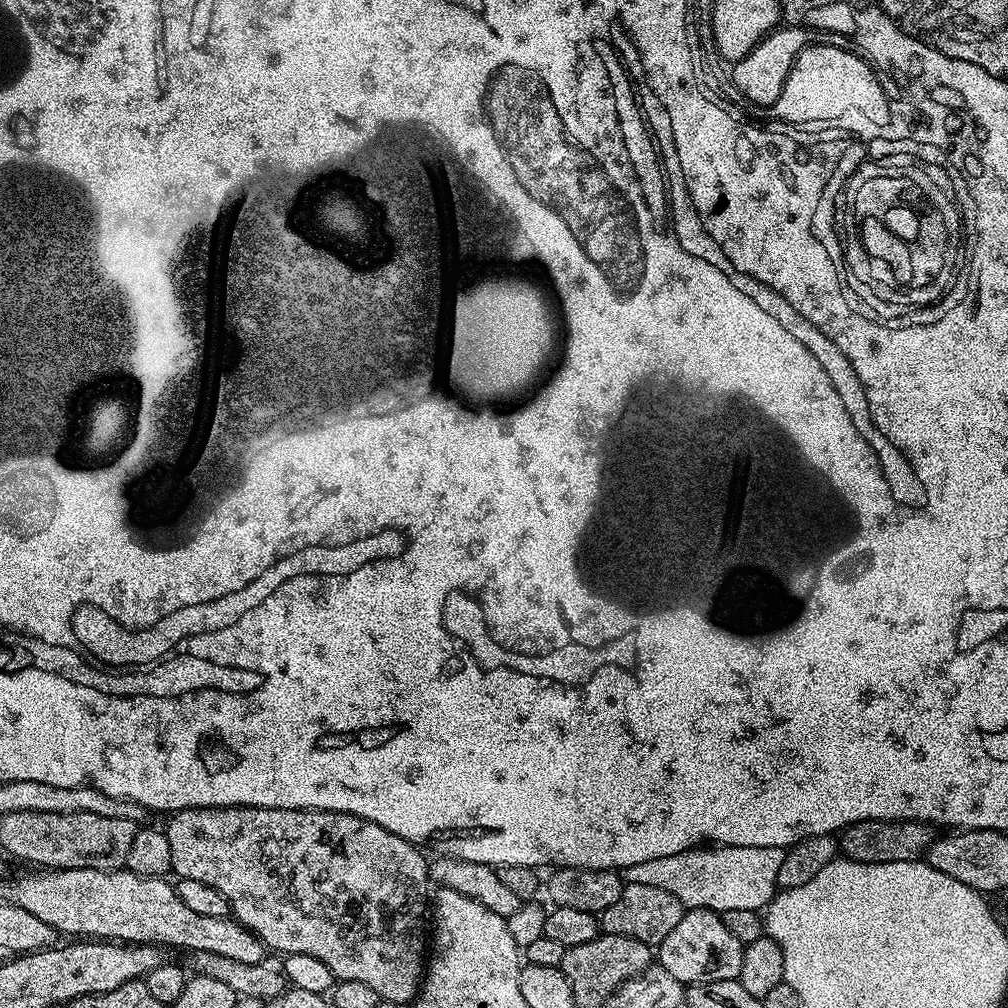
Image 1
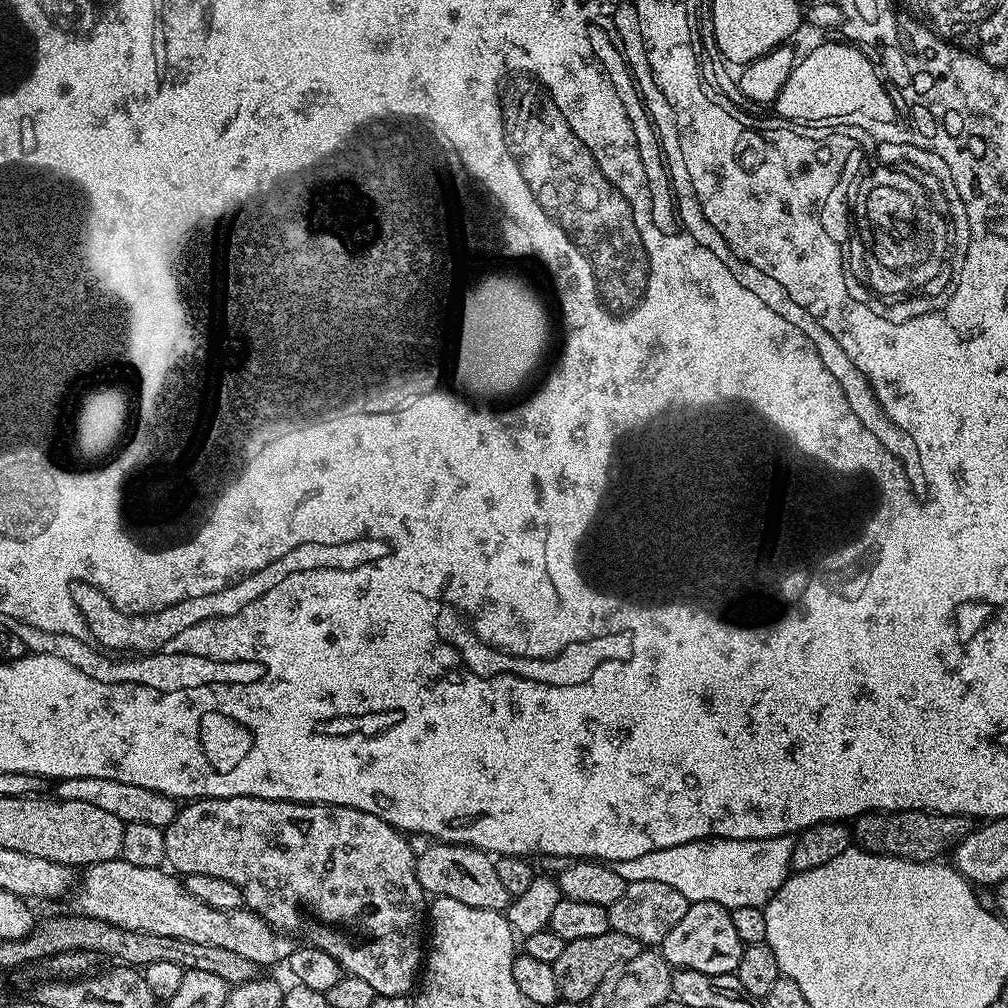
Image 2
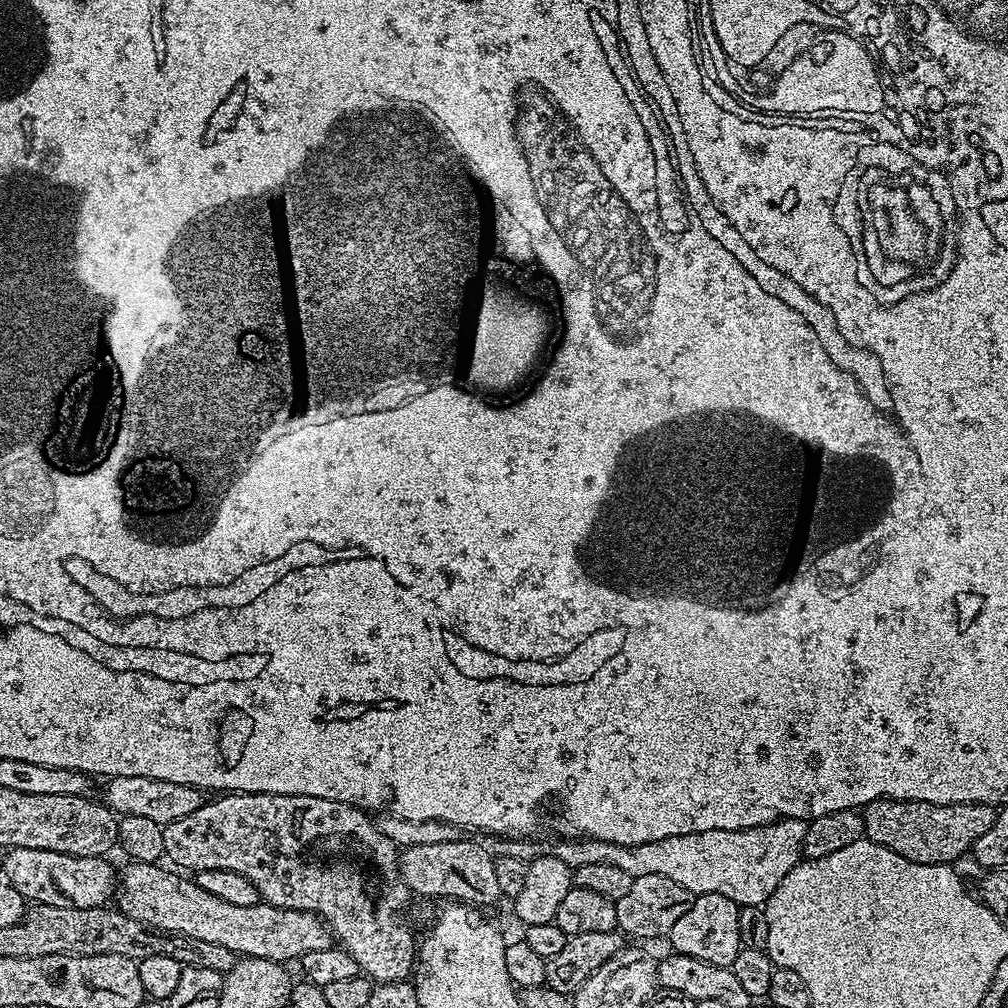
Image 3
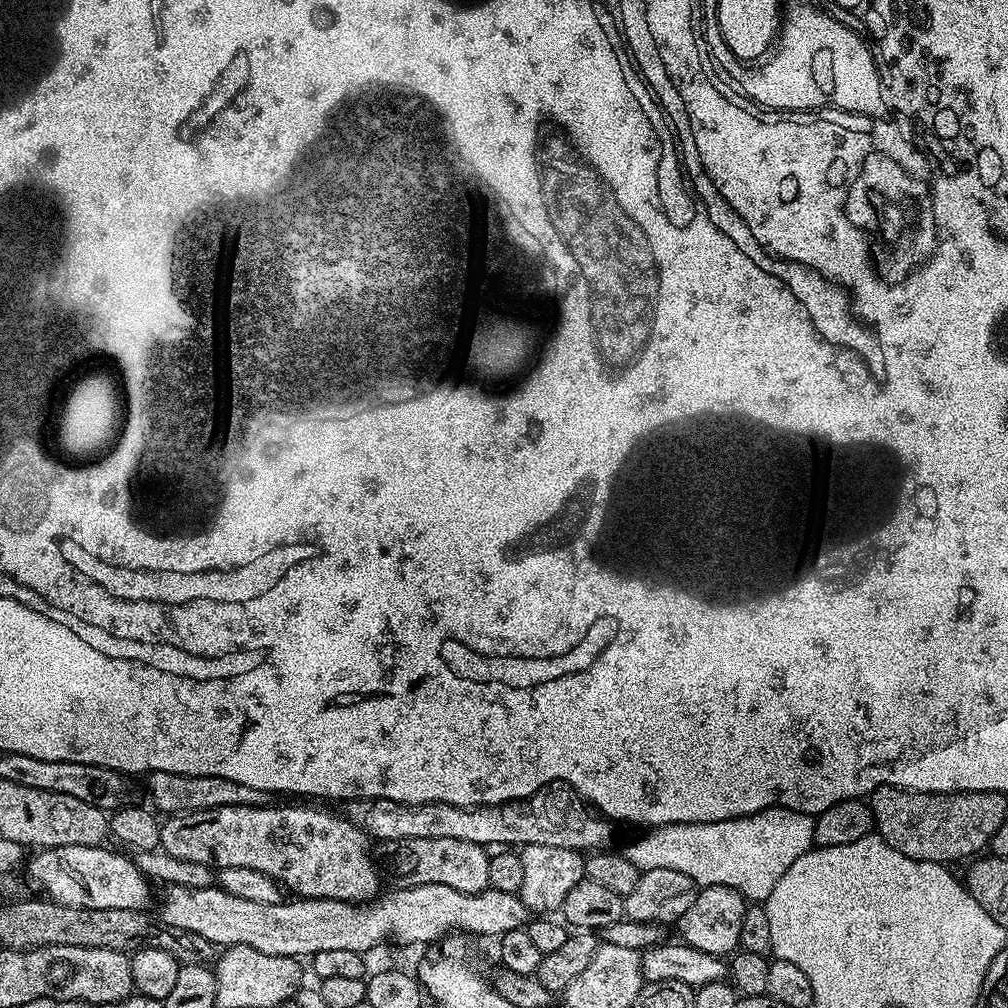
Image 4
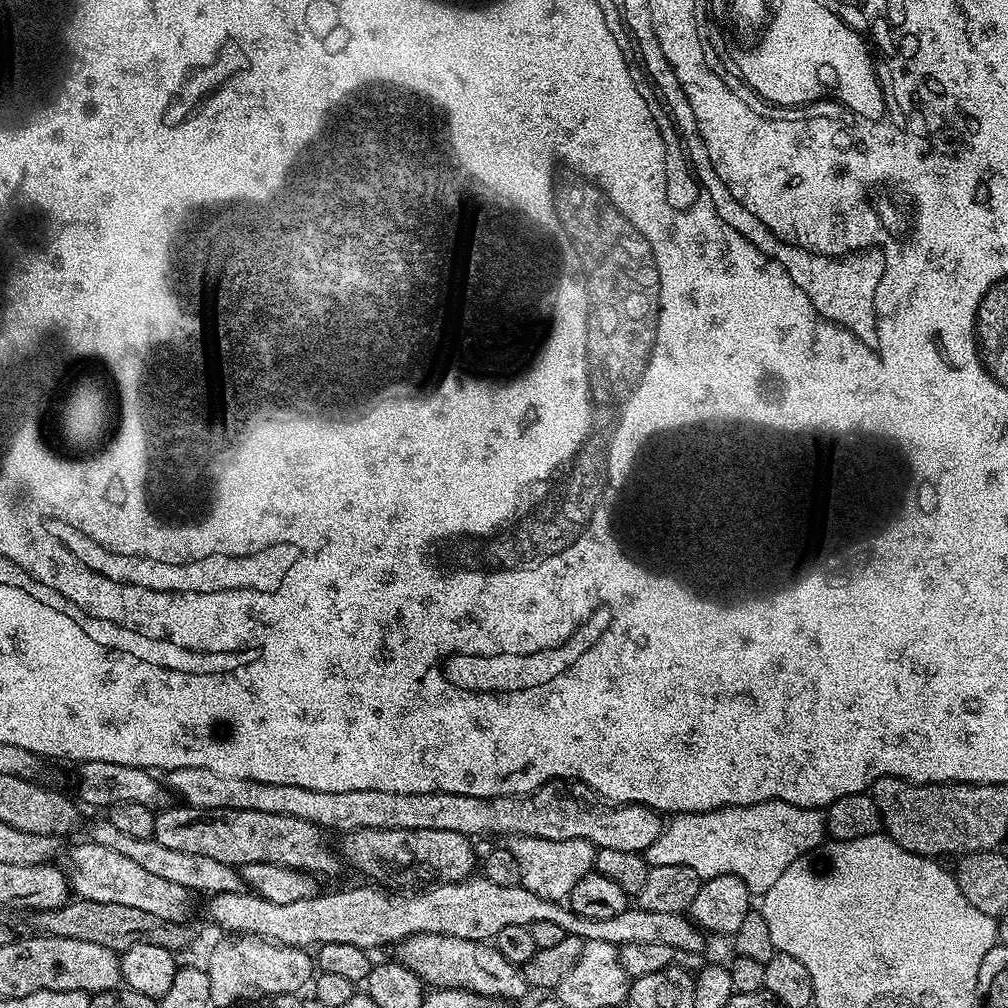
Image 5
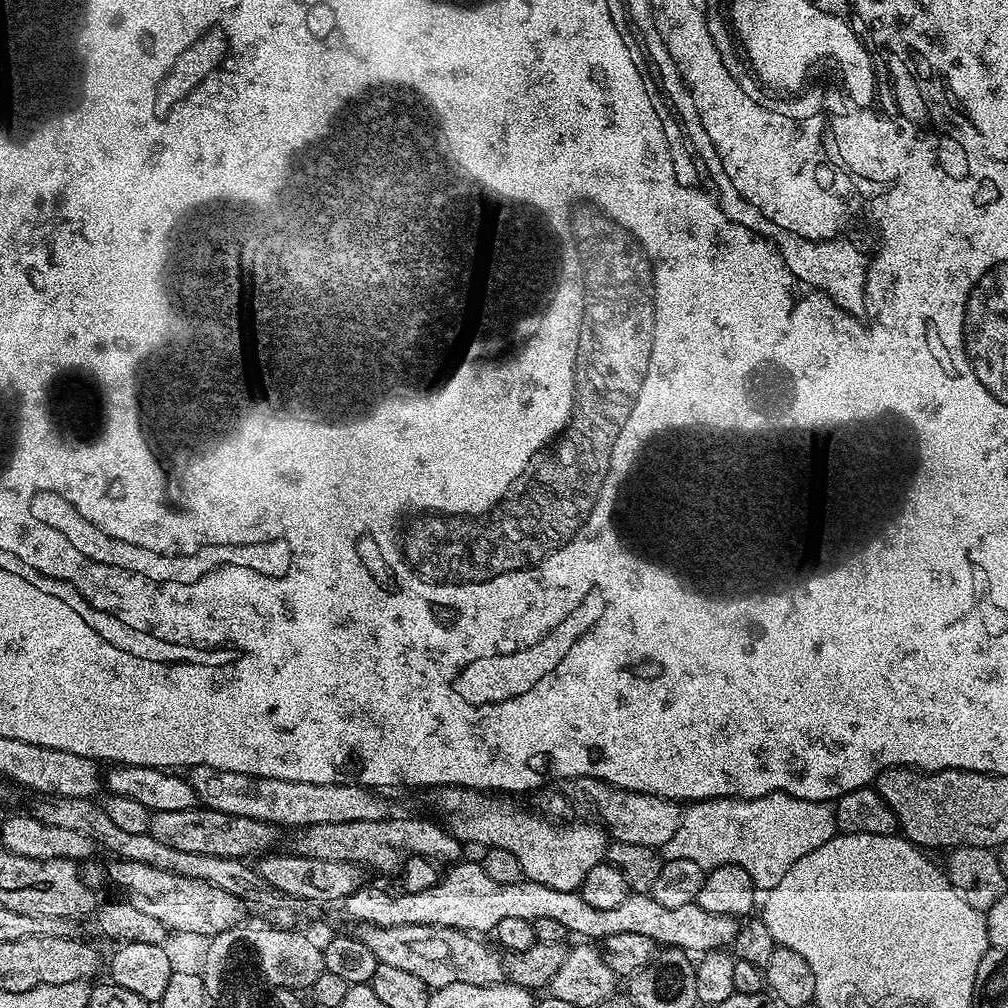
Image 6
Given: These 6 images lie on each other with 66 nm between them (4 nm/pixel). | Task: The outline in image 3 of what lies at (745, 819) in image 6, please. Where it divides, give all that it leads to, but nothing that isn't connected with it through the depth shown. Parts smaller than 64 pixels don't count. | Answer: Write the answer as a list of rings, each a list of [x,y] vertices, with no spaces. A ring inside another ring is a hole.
[[[786,818],[775,820],[762,826],[754,826],[746,830],[702,830],[698,834],[678,834],[678,838],[662,838],[660,842],[646,842],[642,846],[618,846],[610,842],[593,840],[591,838],[572,838],[576,840],[556,840],[553,844],[543,844],[537,838],[528,838],[518,849],[519,855],[524,858],[538,856],[553,856],[558,862],[566,862],[568,868],[578,866],[618,866],[618,870],[626,870],[633,878],[646,874],[662,874],[662,878],[671,878],[678,882],[678,886],[686,886],[693,897],[702,894],[723,894],[735,904],[741,906],[763,906],[768,903],[770,894],[778,890],[778,882],[794,870],[804,856],[804,843],[806,842],[807,823],[803,820]]]

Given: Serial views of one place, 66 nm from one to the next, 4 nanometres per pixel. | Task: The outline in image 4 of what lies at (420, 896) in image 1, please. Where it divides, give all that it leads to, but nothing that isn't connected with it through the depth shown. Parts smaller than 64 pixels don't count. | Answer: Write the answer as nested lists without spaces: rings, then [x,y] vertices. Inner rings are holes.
[[[269,802],[263,806],[218,806],[214,810],[198,810],[167,817],[160,826],[160,848],[174,858],[202,862],[216,870],[230,866],[250,866],[250,870],[265,872],[281,889],[288,891],[289,888],[292,891],[289,893],[296,898],[349,902],[375,900],[381,891],[381,869],[374,859],[373,841],[367,834],[339,811],[331,812],[328,809],[331,807],[317,806],[312,802],[288,803],[292,804]]]

